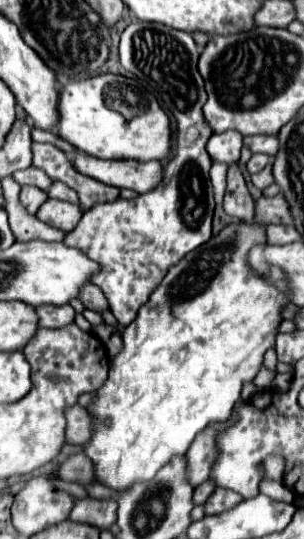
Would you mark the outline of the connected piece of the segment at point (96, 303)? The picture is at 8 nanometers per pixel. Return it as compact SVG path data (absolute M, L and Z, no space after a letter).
M88 283L88 285L82 287L82 291L80 291L80 301L84 303L86 309L92 309L92 311L96 311L96 313L108 311L108 303L106 303L104 293L102 293L96 285L92 285L92 283Z

